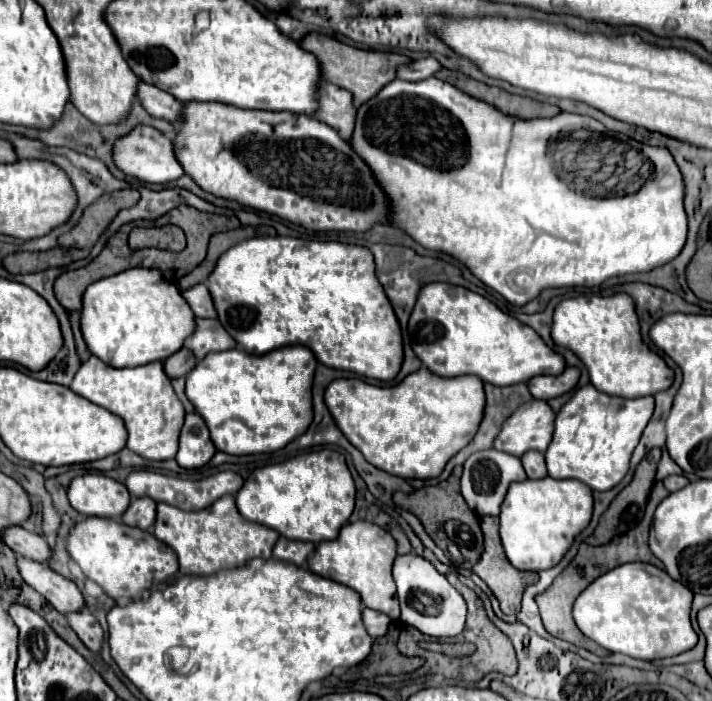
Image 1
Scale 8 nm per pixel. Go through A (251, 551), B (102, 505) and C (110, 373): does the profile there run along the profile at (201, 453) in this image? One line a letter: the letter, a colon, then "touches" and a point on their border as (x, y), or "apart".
A: apart
B: apart
C: touches (179, 436)

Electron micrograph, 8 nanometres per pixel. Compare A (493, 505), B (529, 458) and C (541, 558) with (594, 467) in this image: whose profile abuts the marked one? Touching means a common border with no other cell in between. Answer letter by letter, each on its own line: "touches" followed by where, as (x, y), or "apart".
A: apart
B: touches (545, 464)
C: touches (572, 478)

